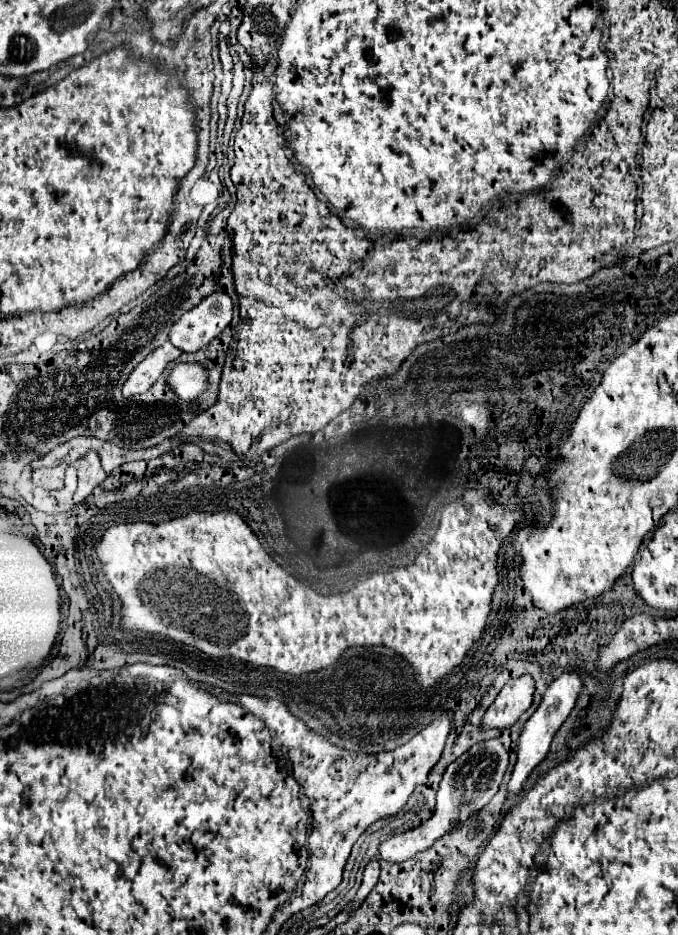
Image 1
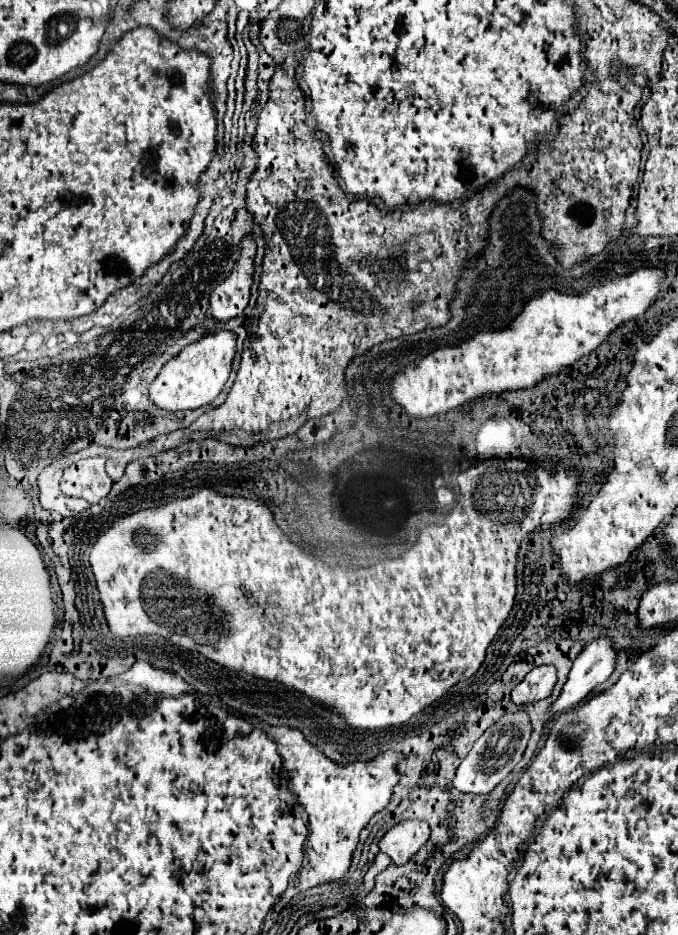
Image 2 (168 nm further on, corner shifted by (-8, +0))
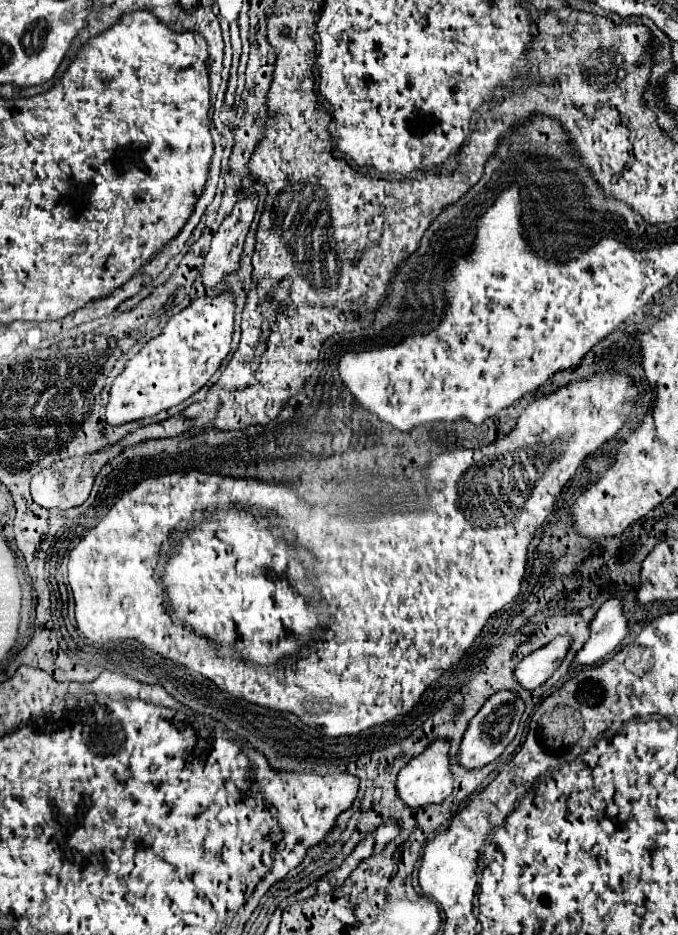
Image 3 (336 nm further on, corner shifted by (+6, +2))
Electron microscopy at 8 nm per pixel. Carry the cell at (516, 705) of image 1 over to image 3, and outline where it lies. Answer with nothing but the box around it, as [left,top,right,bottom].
[514,635,572,689]

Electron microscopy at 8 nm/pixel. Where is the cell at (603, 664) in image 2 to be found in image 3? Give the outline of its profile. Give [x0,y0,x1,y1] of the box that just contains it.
[572,597,630,667]

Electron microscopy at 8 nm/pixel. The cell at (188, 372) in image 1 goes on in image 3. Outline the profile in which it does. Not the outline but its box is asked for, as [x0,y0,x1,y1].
[106,289,234,425]

